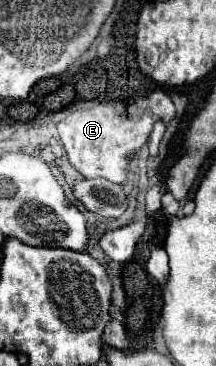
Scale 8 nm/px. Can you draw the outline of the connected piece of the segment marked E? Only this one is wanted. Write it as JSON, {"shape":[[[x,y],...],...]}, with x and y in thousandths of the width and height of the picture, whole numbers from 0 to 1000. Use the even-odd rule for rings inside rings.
{"shape":[[[722,243],[593,281],[481,276],[481,281],[435,281],[426,292],[352,298],[296,331],[278,331],[269,363],[296,413],[315,423],[315,440],[398,489],[481,484],[519,500],[574,500],[593,473],[593,440],[676,391],[704,342],[731,325],[759,325],[759,336],[778,336],[796,320],[806,320],[806,281],[750,243]],[[685,292],[722,292],[722,298],[685,298]]]}

